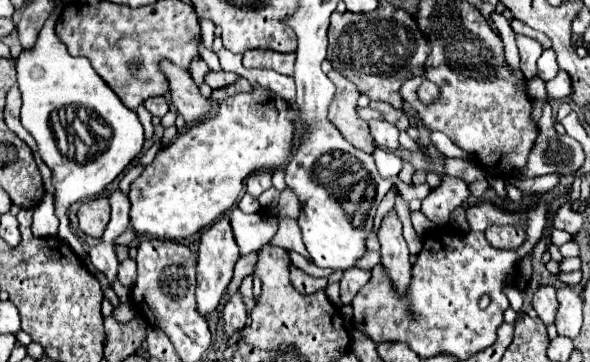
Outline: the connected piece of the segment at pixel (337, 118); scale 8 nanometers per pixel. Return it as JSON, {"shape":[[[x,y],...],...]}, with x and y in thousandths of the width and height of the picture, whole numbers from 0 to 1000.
{"shape":[[[559,193],[556,215],[569,238],[566,276],[556,298],[556,331],[580,365],[580,376],[593,398],[600,398],[603,409],[610,409],[617,420],[631,420],[634,387],[624,365],[624,343],[614,326],[607,326],[607,315],[603,315],[603,287],[607,287],[607,265],[610,265],[607,243],[569,193]]]}

